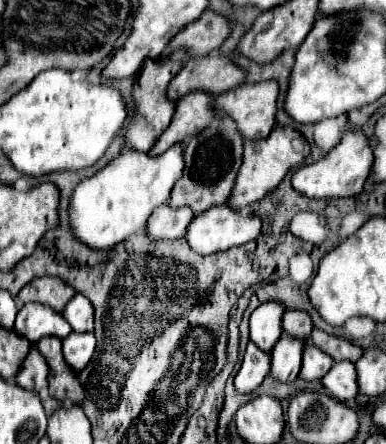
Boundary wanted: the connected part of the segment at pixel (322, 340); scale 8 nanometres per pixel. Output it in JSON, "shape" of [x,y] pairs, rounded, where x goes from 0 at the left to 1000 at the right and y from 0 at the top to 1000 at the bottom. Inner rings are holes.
{"shape":[[[811,743],[806,766],[832,793],[852,797],[863,806],[863,815],[889,815],[889,811],[925,815],[925,806],[935,806],[935,797],[940,797],[940,788],[930,779],[920,779],[889,761],[868,761],[837,743]]]}

